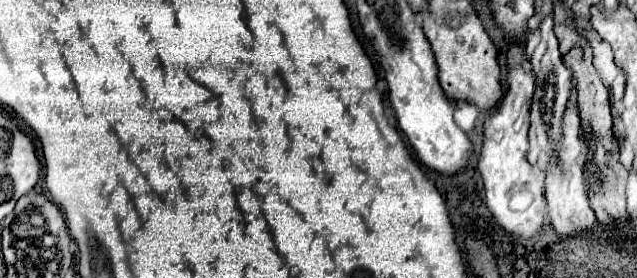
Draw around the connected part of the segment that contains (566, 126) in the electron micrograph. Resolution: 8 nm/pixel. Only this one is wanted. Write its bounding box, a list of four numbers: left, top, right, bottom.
[545,90,597,236]

